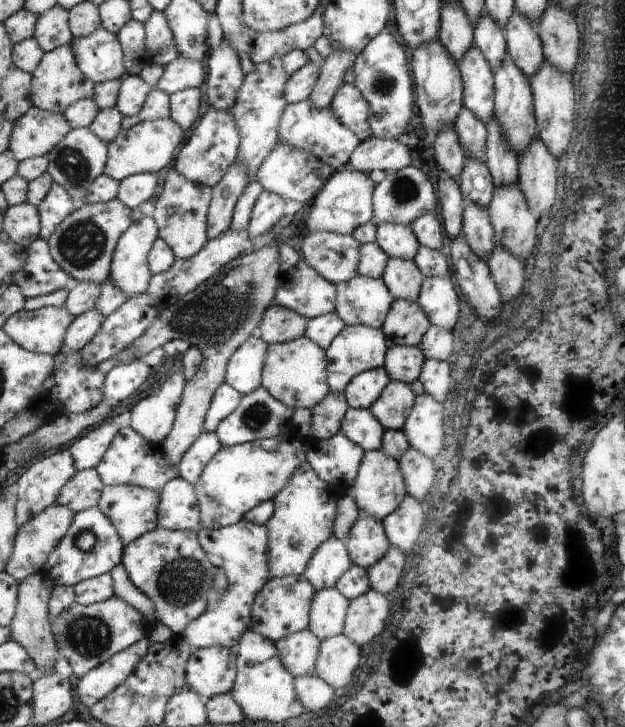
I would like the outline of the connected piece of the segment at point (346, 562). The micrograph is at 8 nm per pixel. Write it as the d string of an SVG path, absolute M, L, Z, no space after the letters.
M334 535L323 542L308 561L304 576L318 589L332 588L344 572L352 566L345 541Z

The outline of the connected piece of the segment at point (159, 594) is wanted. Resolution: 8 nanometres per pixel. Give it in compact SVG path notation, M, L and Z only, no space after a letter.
M159 526L155 531L149 532L126 547L123 563L129 570L134 584L155 601L160 622L169 626L174 633L184 635L196 619L212 608L213 600L218 596L218 573L214 572L216 567L210 562L204 546L200 544L198 531L173 531Z

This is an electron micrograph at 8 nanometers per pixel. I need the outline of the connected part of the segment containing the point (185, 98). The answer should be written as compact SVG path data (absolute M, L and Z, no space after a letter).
M194 87L171 95L171 117L178 122L186 132L201 121L203 117L203 99L204 94L202 94L202 90L200 90L200 88L195 89Z

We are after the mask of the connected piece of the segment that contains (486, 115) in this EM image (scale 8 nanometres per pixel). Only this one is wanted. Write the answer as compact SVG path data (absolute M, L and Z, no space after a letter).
M472 46L459 62L464 88L463 106L485 124L495 112L494 72L481 50Z

